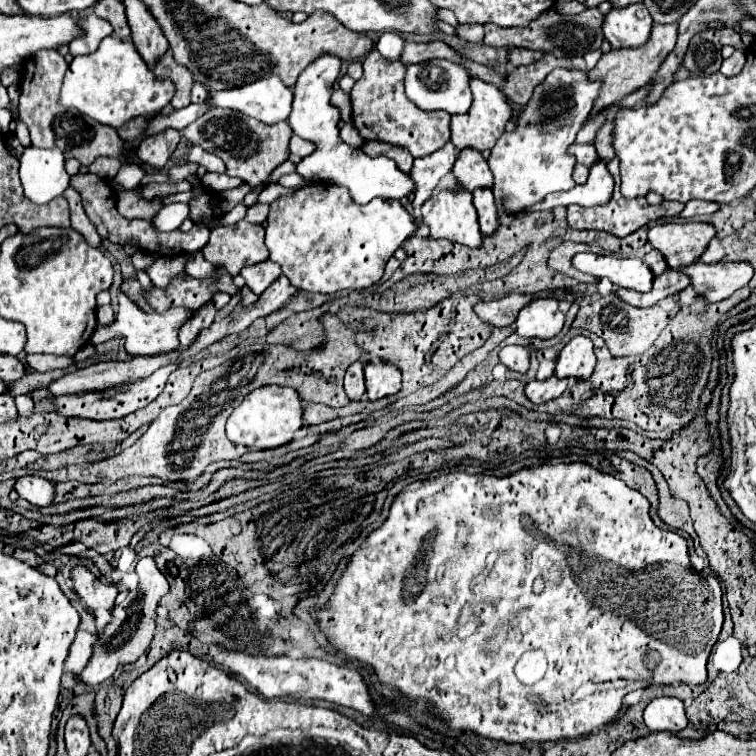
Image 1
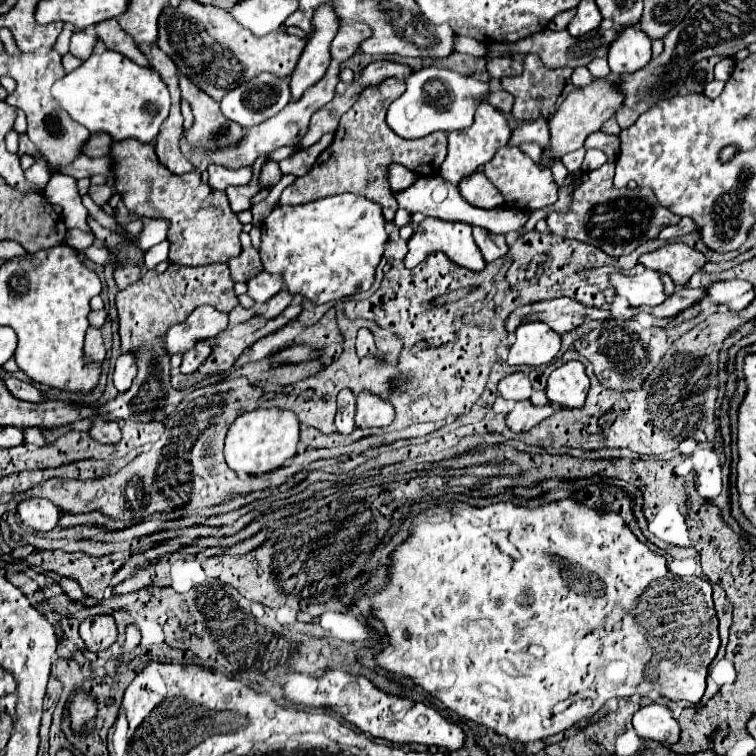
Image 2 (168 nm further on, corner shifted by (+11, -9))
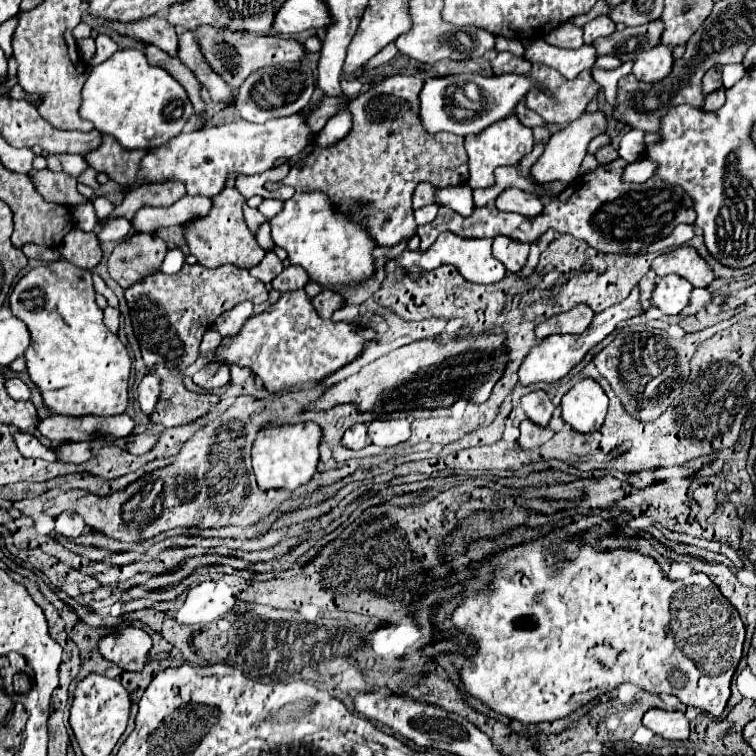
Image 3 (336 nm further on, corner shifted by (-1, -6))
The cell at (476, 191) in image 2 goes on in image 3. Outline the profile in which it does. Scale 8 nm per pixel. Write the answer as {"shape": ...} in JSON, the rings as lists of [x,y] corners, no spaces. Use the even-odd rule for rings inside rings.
{"shape":[[[504,189],[496,197],[496,209],[520,213],[520,215],[526,215],[526,217],[534,217],[534,215],[538,215],[544,209],[544,205],[538,201],[536,195],[532,195],[528,191]]]}

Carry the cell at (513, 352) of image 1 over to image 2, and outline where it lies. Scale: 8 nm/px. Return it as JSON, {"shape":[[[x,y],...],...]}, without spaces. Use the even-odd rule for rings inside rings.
{"shape":[[[514,372],[514,374],[508,374],[506,378],[500,380],[498,394],[504,400],[514,400],[514,402],[530,400],[532,384],[530,384],[530,380],[528,380],[528,376],[524,372]]]}

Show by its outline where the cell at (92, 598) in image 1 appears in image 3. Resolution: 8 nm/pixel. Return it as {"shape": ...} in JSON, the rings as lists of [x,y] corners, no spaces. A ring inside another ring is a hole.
{"shape":[[[134,625],[112,629],[98,641],[98,651],[102,657],[120,665],[124,671],[140,671],[148,661],[146,657],[150,647],[150,635]]]}

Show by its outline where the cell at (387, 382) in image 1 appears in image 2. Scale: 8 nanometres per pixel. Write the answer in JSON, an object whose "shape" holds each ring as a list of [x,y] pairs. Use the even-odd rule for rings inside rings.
{"shape":[[[372,394],[356,398],[356,426],[358,428],[386,428],[394,422],[394,406]]]}

